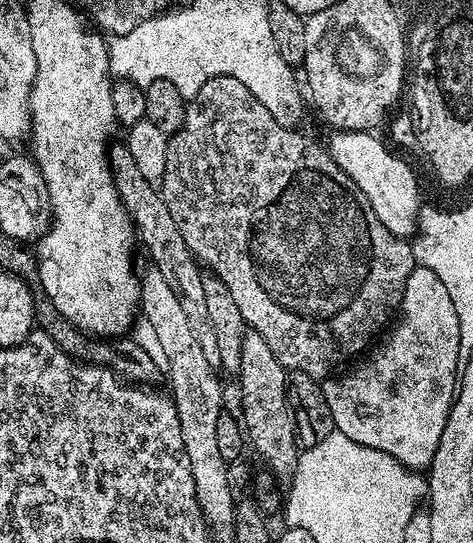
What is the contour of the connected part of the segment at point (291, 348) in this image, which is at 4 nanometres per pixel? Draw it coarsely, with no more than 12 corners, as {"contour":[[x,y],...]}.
{"contour":[[212,77],[158,188],[278,363],[324,379],[418,262],[327,148]]}

